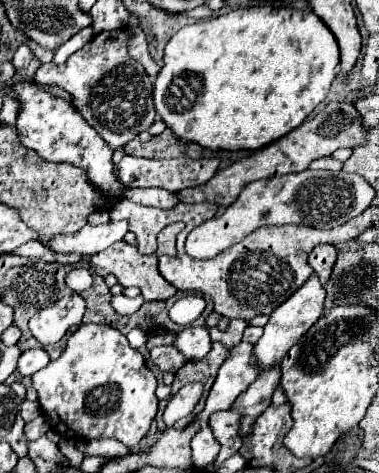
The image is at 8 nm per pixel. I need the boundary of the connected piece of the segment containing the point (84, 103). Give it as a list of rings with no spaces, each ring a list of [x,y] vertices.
[[[127,29],[101,31],[87,45],[75,51],[63,65],[45,63],[37,71],[37,77],[33,77],[37,83],[51,83],[69,91],[77,111],[109,143],[111,149],[129,143],[135,135],[149,129],[155,119],[153,83],[143,65],[129,55],[127,47]]]

